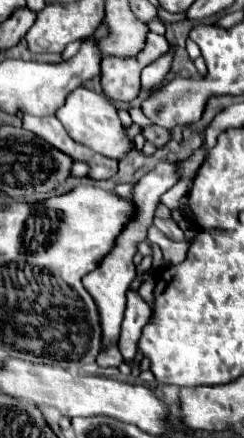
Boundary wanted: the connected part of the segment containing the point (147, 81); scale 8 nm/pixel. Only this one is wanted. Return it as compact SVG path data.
M166 53L162 55L160 59L156 59L154 63L150 63L144 71L142 71L142 87L154 87L154 85L160 85L170 69L170 63L172 63L172 53Z

